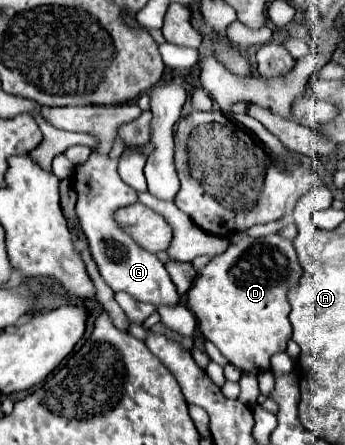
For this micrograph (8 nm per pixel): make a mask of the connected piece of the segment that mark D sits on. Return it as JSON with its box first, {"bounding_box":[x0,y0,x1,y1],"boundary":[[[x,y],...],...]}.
{"bounding_box":[187,229,301,373],"boundary":[[[245,229],[233,231],[229,237],[229,247],[225,253],[213,257],[197,275],[191,291],[187,293],[187,307],[197,315],[199,329],[205,339],[217,345],[217,349],[243,373],[265,373],[271,369],[271,357],[279,351],[285,351],[287,341],[291,339],[289,323],[289,289],[301,279],[301,263],[293,247],[293,239],[283,237],[281,233],[271,233],[265,237],[249,237]]]}

